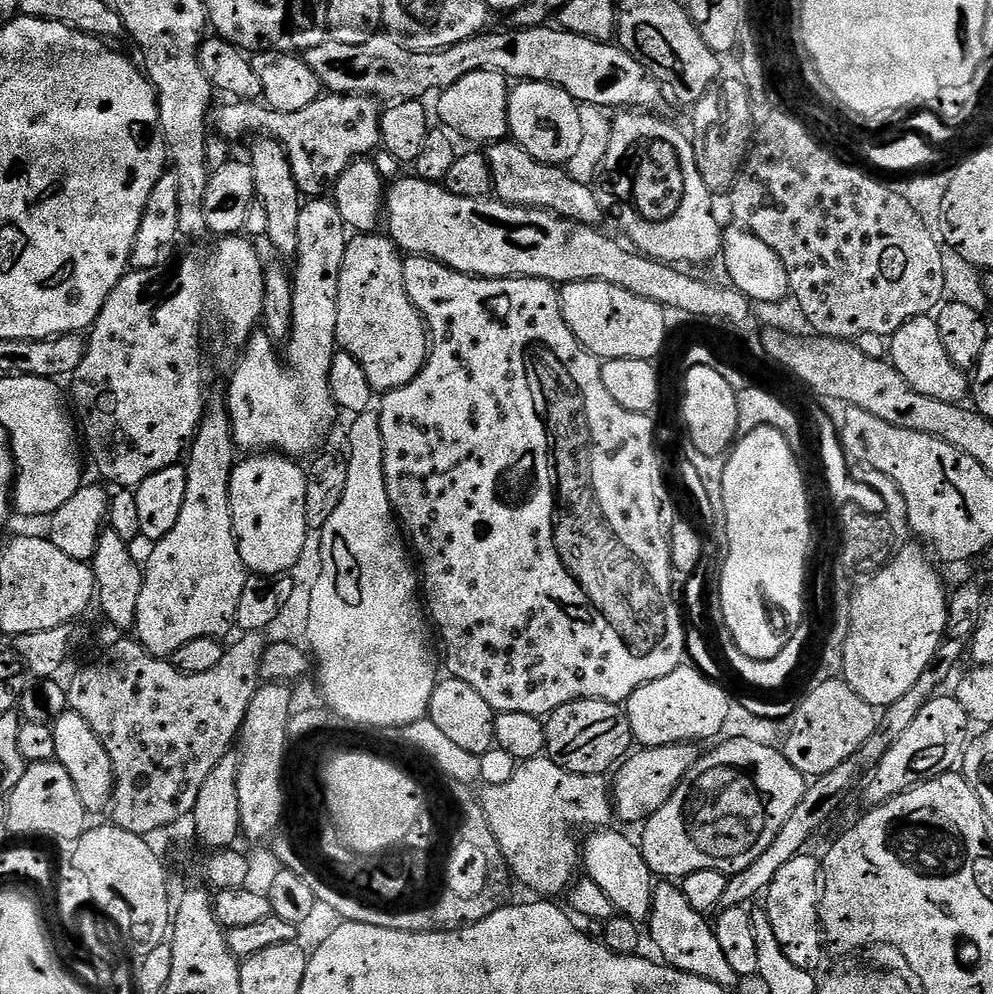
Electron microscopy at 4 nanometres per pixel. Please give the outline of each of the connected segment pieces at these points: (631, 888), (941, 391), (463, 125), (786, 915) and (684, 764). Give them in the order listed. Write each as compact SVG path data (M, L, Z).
M596 830L582 844L582 864L588 872L587 879L598 882L602 886L606 898L612 900L613 909L621 916L629 916L637 922L647 921L652 912L652 894L654 877L650 866L646 866L646 858L642 858L639 847L624 838L620 830Z
M931 315L919 316L906 322L890 338L890 363L896 367L898 374L910 382L918 394L926 394L926 398L938 398L938 402L961 403L970 392L970 376L965 369L957 366L946 354L946 346L942 346L942 338L938 334L938 326Z
M471 72L466 78L458 78L454 86L444 89L439 93L436 104L436 112L440 115L439 123L449 133L455 134L461 141L473 140L473 145L487 146L503 140L509 135L508 130L508 94L510 91L509 81L500 72Z
M801 854L790 858L778 874L774 874L774 882L770 882L766 893L766 911L770 918L770 926L774 926L774 935L782 946L782 954L798 966L798 970L815 973L816 967L824 960L826 941L820 929L820 890L822 887L822 864L809 854Z
M689 742L653 748L641 747L636 750L640 752L633 751L614 772L615 815L619 819L621 816L624 824L638 823L647 820L662 806L666 806L666 798L674 794L689 768L696 765L698 759L696 748L695 743Z

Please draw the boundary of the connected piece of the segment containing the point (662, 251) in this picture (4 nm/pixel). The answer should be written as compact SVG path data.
M624 110L617 120L613 119L608 134L608 149L604 162L598 169L594 181L594 191L601 213L616 219L616 224L628 235L627 243L635 251L661 260L663 264L688 266L684 264L704 264L721 255L722 224L712 213L714 193L702 182L702 174L696 161L696 147L689 133L676 124L663 120L660 114L643 110Z

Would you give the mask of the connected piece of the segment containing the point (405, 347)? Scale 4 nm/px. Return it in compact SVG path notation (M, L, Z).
M384 234L353 235L342 258L336 343L358 358L376 394L406 386L428 361L428 329L404 285L404 262L400 249Z

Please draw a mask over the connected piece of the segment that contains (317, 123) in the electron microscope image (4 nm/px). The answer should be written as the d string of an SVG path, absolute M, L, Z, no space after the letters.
M324 94L314 101L306 110L298 110L294 114L275 112L273 108L260 102L224 102L220 109L214 112L214 128L219 135L229 142L237 142L243 136L253 134L270 136L277 140L286 150L290 158L290 166L294 170L294 178L298 182L301 193L308 198L320 198L324 192L333 187L338 177L350 166L353 160L359 160L375 153L381 147L380 113L381 105L371 96L341 96L339 94Z

